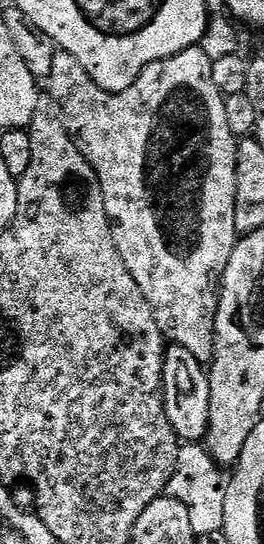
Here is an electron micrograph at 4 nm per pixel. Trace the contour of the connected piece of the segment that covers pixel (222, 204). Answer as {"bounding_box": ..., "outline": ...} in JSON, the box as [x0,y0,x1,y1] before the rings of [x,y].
{"bounding_box":[47,46,239,366],"outline":[[[200,46],[188,48],[165,60],[157,60],[154,64],[149,64],[141,71],[140,78],[127,90],[105,92],[89,77],[87,70],[83,70],[83,66],[79,66],[79,62],[75,62],[75,58],[71,54],[57,50],[53,54],[51,74],[47,81],[50,94],[57,99],[57,104],[61,107],[62,114],[65,115],[63,123],[69,132],[69,137],[77,143],[77,148],[83,154],[83,158],[87,158],[87,162],[93,167],[99,178],[99,186],[103,190],[103,202],[119,258],[123,258],[127,270],[131,270],[131,278],[135,278],[139,290],[143,290],[143,298],[147,298],[147,302],[151,306],[153,317],[162,337],[178,348],[185,348],[202,366],[208,366],[213,362],[213,351],[215,350],[213,331],[217,317],[217,297],[221,275],[224,274],[227,262],[233,253],[233,247],[239,239],[237,222],[237,146],[239,140],[238,137],[233,136],[228,125],[226,97],[221,95],[219,86],[215,84],[212,68],[213,61],[207,58],[207,54],[203,54]]]}

